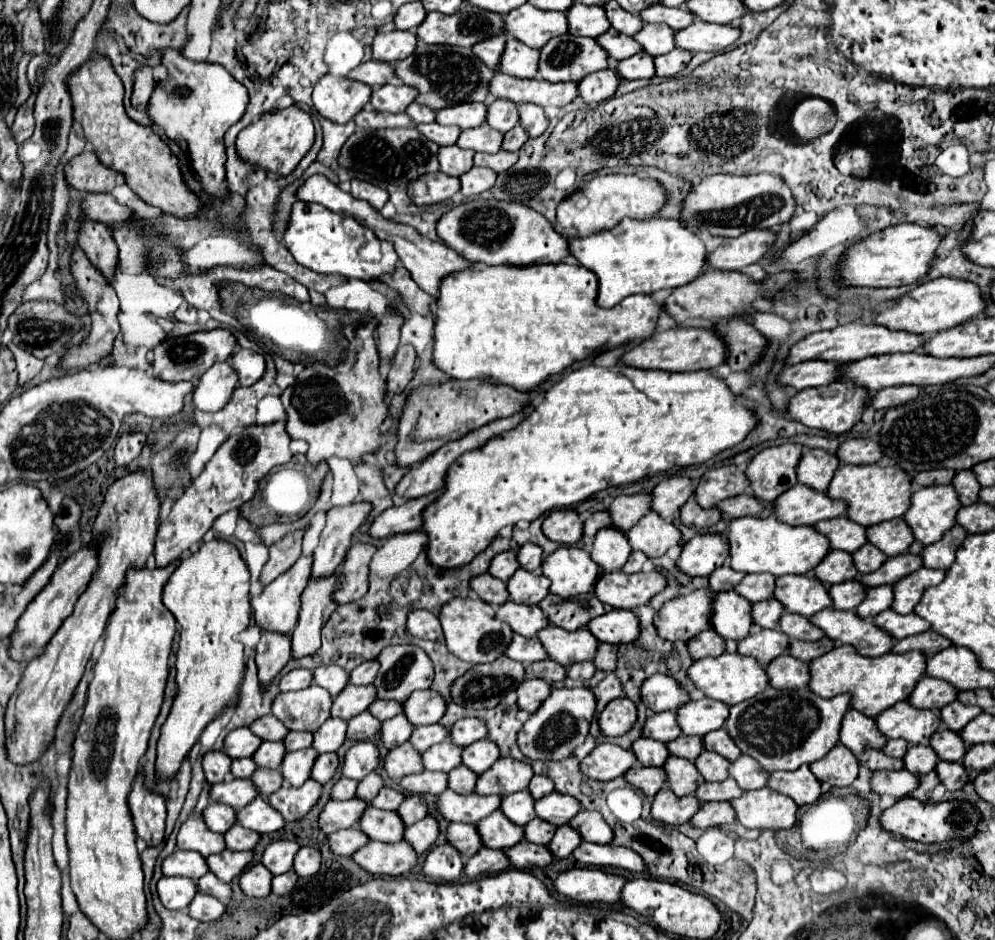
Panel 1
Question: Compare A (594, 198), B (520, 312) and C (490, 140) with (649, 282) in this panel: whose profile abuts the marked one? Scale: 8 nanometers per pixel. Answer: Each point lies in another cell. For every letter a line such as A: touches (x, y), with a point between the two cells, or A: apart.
A: touches (612, 226)
B: touches (597, 288)
C: apart

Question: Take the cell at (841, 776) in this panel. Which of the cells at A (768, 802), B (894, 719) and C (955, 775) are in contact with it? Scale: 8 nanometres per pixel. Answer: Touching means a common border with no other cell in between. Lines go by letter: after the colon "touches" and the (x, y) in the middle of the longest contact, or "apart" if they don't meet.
A: apart
B: apart
C: apart

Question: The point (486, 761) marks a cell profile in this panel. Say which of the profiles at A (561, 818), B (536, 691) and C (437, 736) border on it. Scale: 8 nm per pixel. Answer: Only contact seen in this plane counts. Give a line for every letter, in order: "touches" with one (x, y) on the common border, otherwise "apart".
A: apart
B: apart
C: apart

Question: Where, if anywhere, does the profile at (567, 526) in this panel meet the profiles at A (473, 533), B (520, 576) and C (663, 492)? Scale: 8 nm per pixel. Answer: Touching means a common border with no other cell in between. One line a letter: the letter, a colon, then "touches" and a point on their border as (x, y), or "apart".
A: touches (561, 508)
B: apart
C: apart

